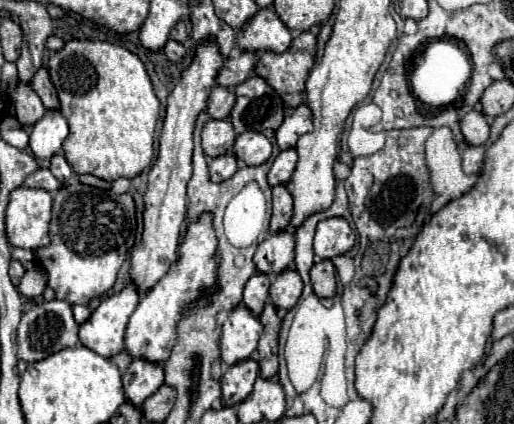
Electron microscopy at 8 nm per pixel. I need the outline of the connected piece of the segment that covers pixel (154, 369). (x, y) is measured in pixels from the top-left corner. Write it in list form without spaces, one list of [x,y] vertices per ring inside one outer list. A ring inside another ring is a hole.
[[[134,359],[122,377],[124,397],[134,407],[140,407],[146,401],[146,397],[150,397],[162,383],[164,383],[162,365]]]

